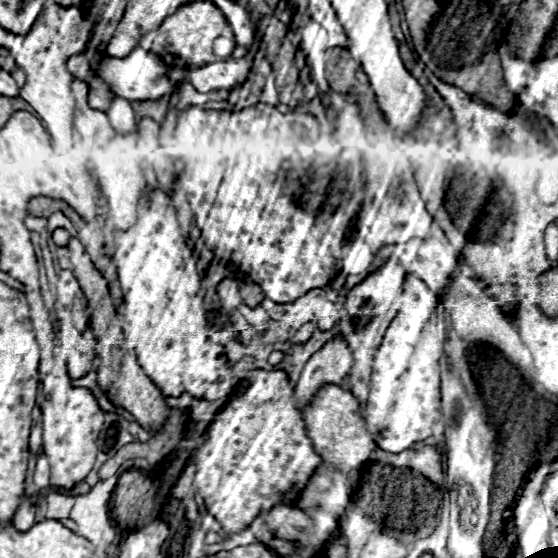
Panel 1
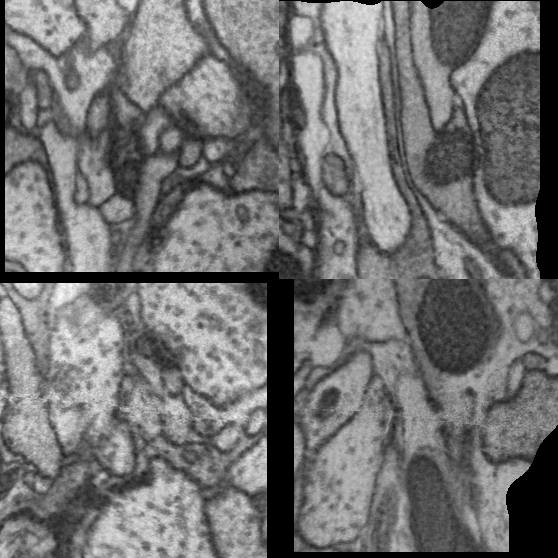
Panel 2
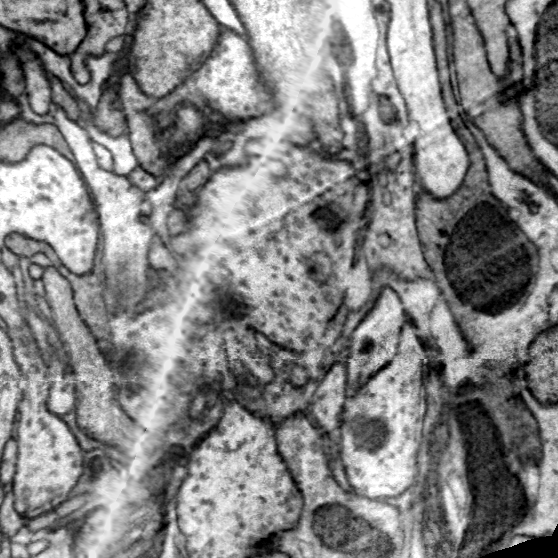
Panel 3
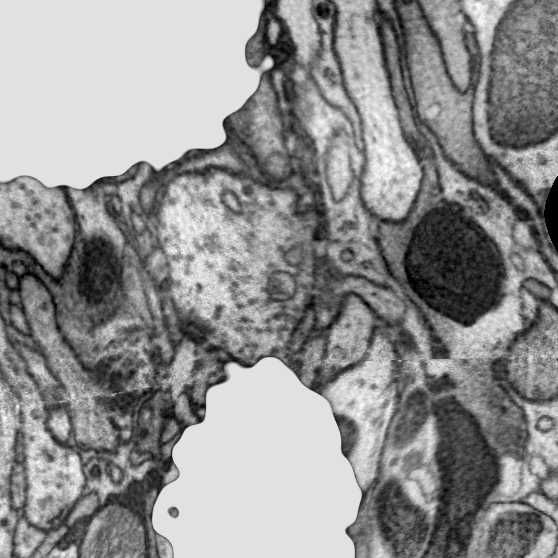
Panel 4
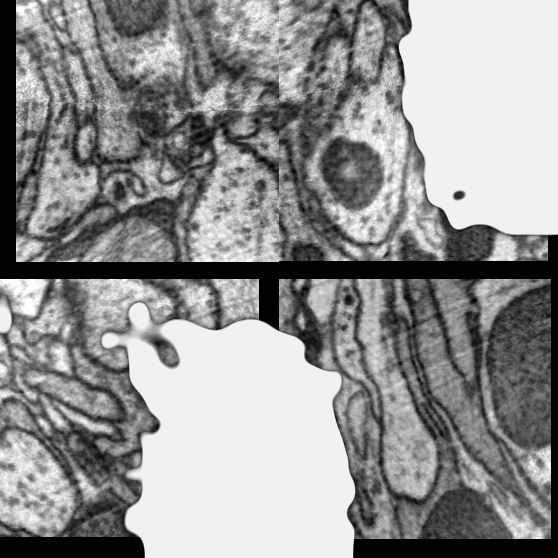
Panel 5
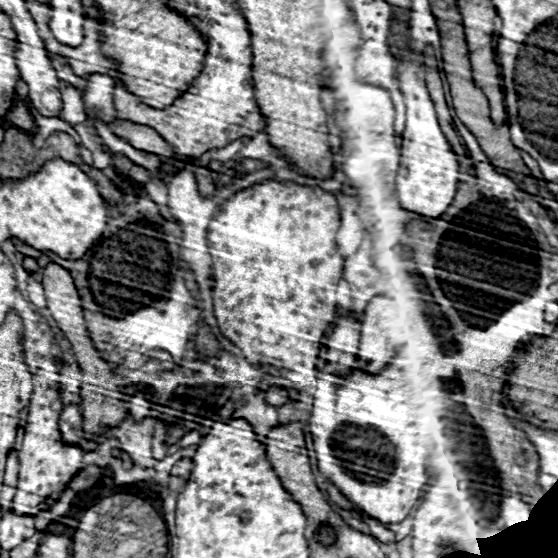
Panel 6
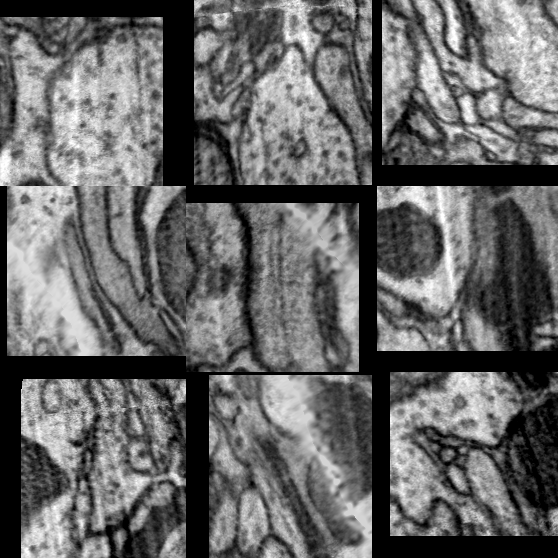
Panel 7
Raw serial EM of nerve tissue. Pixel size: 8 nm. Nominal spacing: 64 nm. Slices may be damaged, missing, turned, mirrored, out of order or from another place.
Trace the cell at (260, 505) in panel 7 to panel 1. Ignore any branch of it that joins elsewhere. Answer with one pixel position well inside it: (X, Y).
(370, 307)

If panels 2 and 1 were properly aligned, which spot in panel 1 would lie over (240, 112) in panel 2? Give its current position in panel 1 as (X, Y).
(222, 41)

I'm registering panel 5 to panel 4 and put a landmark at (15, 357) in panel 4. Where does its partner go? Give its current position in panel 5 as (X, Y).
(55, 52)

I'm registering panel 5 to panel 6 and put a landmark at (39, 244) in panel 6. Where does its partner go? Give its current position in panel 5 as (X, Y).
(11, 524)

